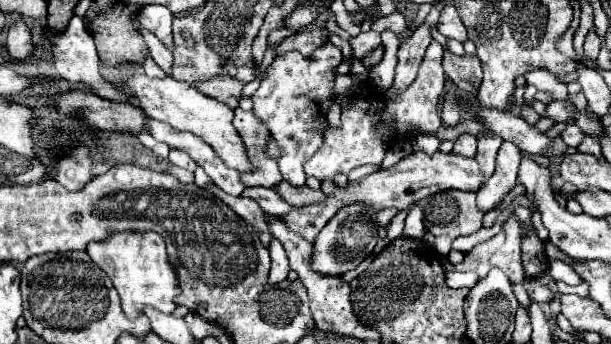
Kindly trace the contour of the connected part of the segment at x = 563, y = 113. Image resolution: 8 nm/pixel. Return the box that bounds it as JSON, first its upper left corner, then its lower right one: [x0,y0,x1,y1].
[542,101,574,123]

